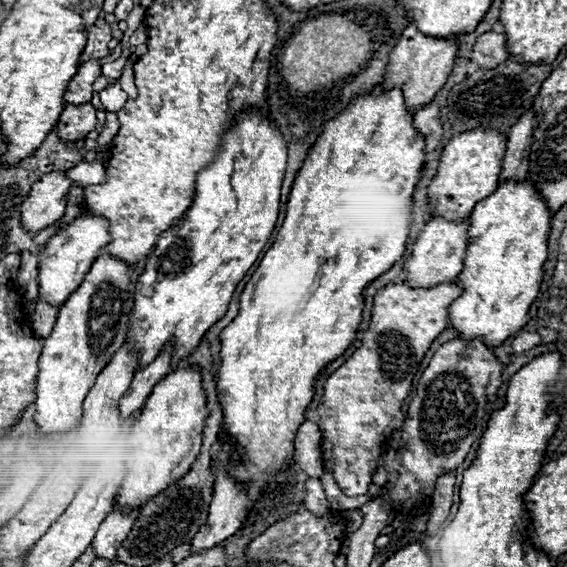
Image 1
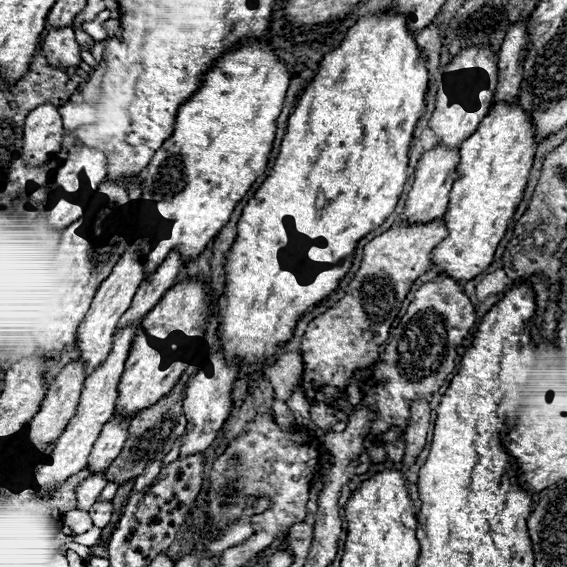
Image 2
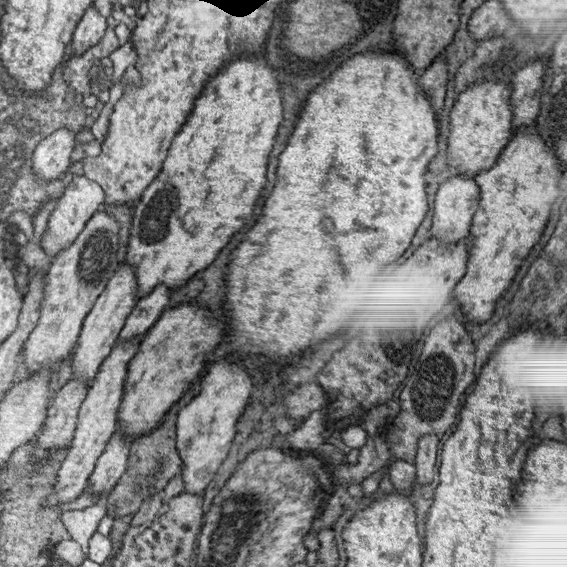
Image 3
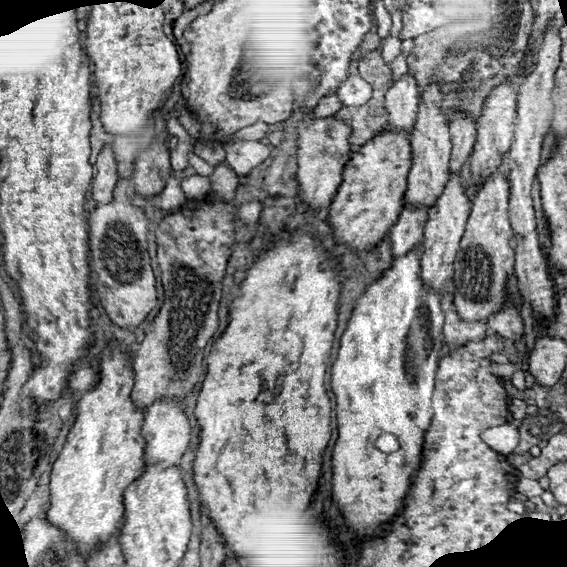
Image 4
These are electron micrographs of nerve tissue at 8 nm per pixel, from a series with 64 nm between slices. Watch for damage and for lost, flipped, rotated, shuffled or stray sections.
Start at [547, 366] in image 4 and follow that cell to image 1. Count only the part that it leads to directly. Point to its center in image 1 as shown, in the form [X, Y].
[46, 204]

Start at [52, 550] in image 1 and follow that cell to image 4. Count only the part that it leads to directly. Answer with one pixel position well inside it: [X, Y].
[429, 145]

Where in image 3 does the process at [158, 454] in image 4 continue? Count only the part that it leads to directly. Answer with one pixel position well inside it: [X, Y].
[455, 207]

